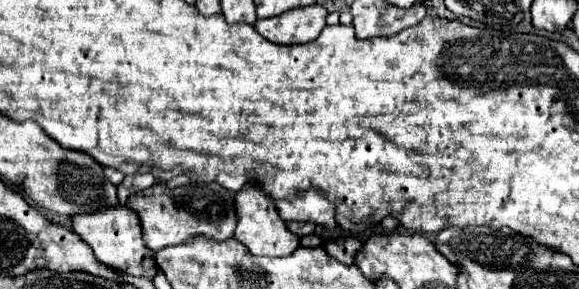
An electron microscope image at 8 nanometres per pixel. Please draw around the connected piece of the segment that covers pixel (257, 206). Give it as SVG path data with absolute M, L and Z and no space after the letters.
M247 185L247 189L235 193L235 213L237 213L237 227L233 237L239 243L243 243L251 255L285 257L299 247L299 237L287 229L273 201L267 197L267 193L263 193L263 189L259 189L259 185Z

